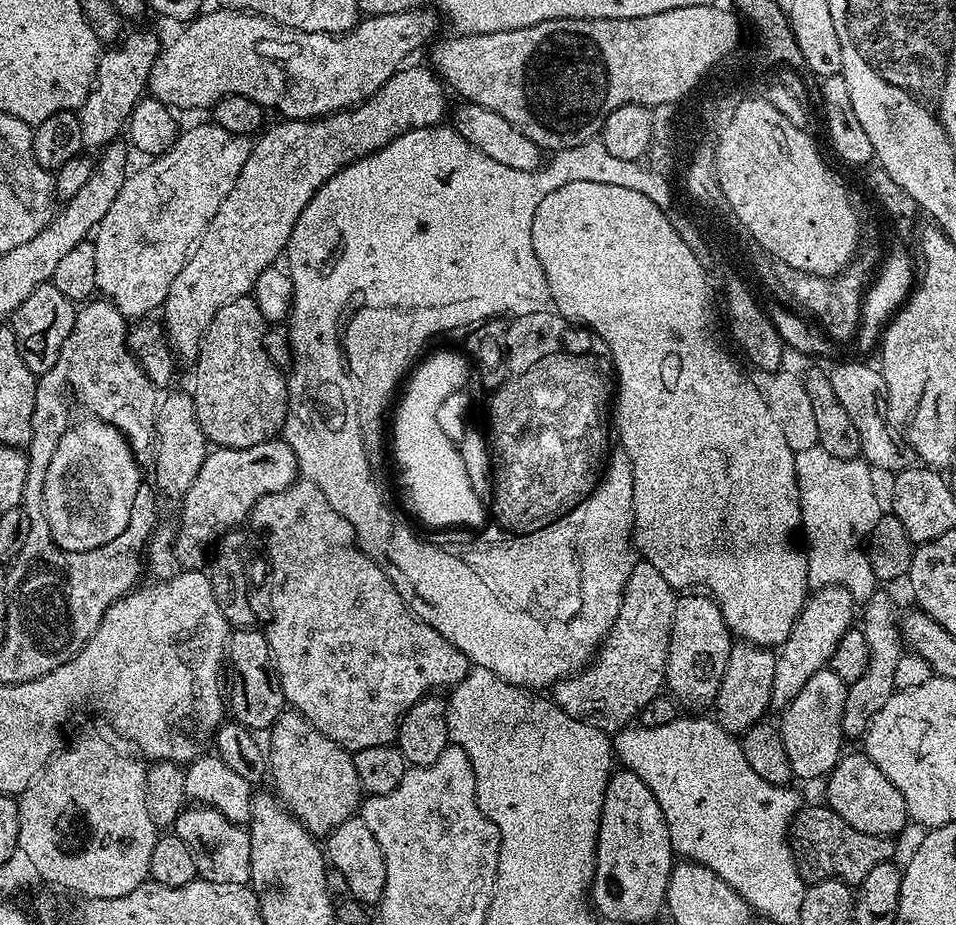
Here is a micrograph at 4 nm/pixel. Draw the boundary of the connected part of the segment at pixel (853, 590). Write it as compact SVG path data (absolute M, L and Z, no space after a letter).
M814 447L795 453L796 485L800 491L800 522L802 536L808 543L808 582L813 589L838 586L852 595L853 601L869 600L878 590L878 581L874 570L870 570L870 562L865 548L865 540L872 527L880 520L882 509L876 497L876 484L872 481L873 469L863 459L843 460L834 458L825 448Z

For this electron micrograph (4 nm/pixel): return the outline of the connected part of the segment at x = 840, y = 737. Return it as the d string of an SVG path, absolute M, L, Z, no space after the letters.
M831 667L818 670L818 674L814 674L814 678L810 678L810 682L806 682L806 686L802 686L802 690L798 690L794 702L790 702L788 707L783 709L781 720L778 720L780 729L780 737L786 746L786 758L790 758L790 770L793 777L800 780L816 780L827 777L832 768L840 760L842 749L840 747L846 743L844 735L844 727L842 726L842 714L846 706L846 694L848 693L848 685L842 678L838 678L838 674L834 674Z

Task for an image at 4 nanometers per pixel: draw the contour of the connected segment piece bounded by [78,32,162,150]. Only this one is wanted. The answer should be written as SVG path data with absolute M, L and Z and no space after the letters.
M132 32L119 42L105 47L96 63L96 76L88 97L78 109L82 126L82 142L85 149L103 150L125 131L126 125L137 102L145 95L148 75L160 55L162 40L152 32Z

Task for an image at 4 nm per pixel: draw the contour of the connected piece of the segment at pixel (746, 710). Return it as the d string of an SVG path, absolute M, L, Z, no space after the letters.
M747 642L733 643L730 658L726 662L726 674L722 674L720 689L714 701L714 719L720 723L722 730L743 734L750 726L765 719L764 711L769 711L772 702L775 661L775 651Z

